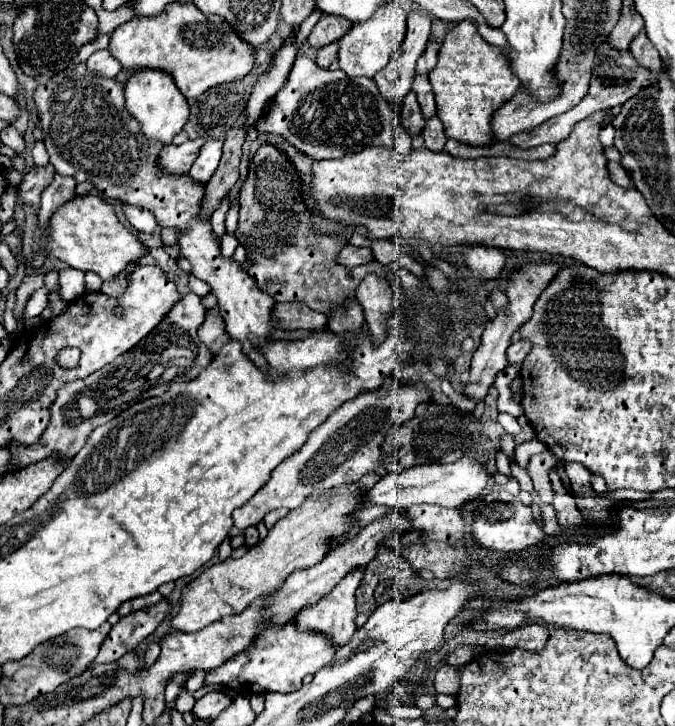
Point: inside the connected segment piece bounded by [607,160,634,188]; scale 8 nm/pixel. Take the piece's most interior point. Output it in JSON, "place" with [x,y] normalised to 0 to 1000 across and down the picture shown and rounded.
{"place":[914,238]}

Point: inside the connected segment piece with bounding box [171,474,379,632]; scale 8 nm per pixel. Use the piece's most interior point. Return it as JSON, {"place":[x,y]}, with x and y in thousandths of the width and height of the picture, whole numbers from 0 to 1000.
{"place":[440,745]}

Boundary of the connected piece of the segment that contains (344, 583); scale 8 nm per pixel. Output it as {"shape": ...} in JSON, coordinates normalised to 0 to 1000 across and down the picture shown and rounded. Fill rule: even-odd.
{"shape":[[[532,782],[514,788],[487,818],[481,818],[470,832],[452,835],[440,846],[437,854],[440,862],[479,871],[490,876],[496,887],[517,884],[523,871],[529,868],[526,813],[532,810],[535,796],[538,796],[538,785]]]}

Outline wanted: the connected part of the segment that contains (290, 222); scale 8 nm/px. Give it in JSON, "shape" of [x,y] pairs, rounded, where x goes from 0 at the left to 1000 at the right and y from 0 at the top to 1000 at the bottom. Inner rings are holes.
{"shape":[[[390,196],[381,207],[381,212],[372,220],[372,229],[366,231],[366,245],[360,256],[354,259],[354,311],[351,311],[351,331],[357,339],[363,339],[366,361],[372,361],[366,377],[378,386],[381,397],[387,402],[399,402],[399,408],[407,416],[449,416],[464,427],[473,427],[479,433],[487,433],[502,421],[511,421],[508,405],[514,413],[526,410],[526,399],[535,391],[535,386],[544,377],[559,377],[570,386],[576,386],[576,377],[582,375],[576,366],[567,364],[544,364],[535,369],[514,369],[499,364],[499,353],[505,342],[511,339],[511,328],[505,322],[479,322],[467,317],[464,306],[458,303],[461,292],[455,289],[449,278],[449,259],[446,259],[446,242],[437,234],[437,229],[428,223],[425,212],[407,204],[404,198]]]}

